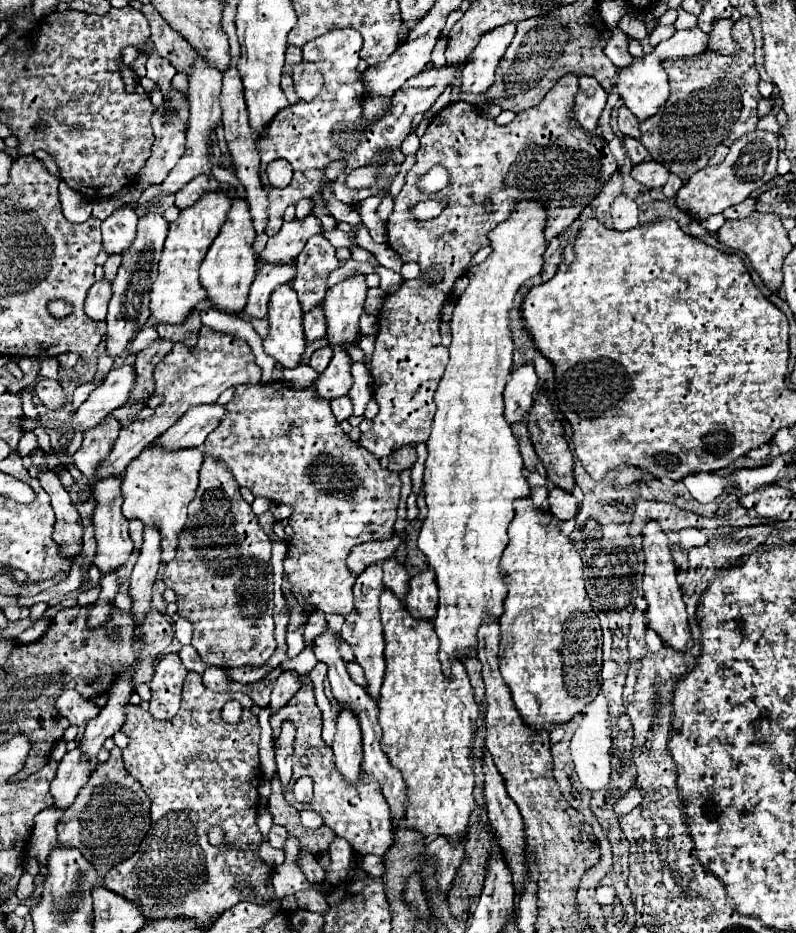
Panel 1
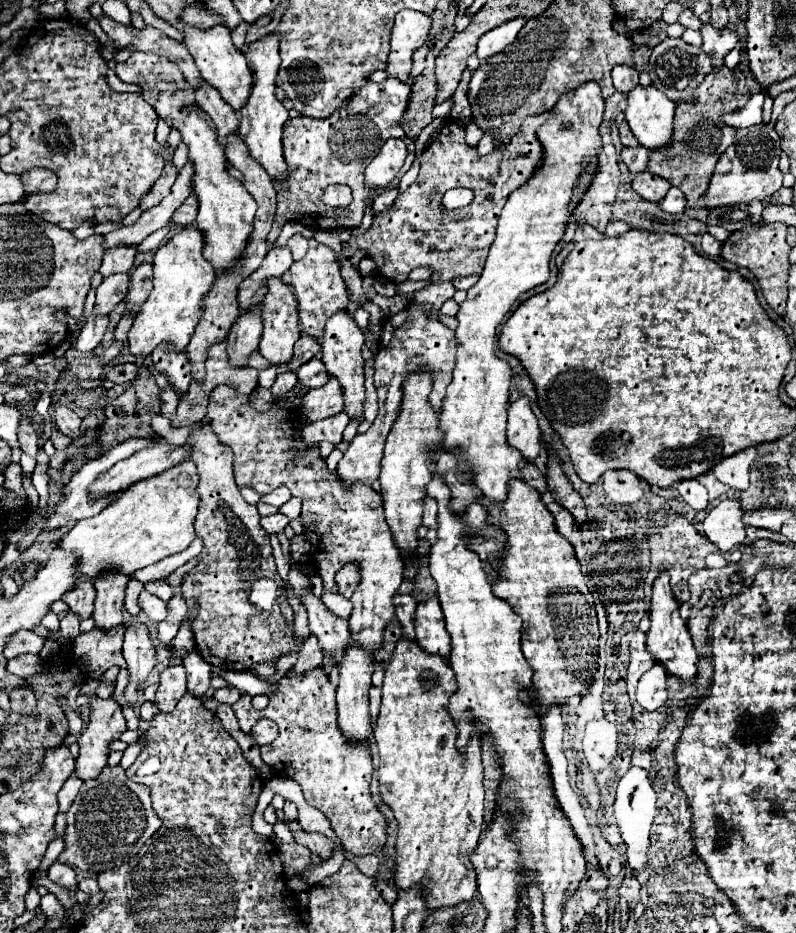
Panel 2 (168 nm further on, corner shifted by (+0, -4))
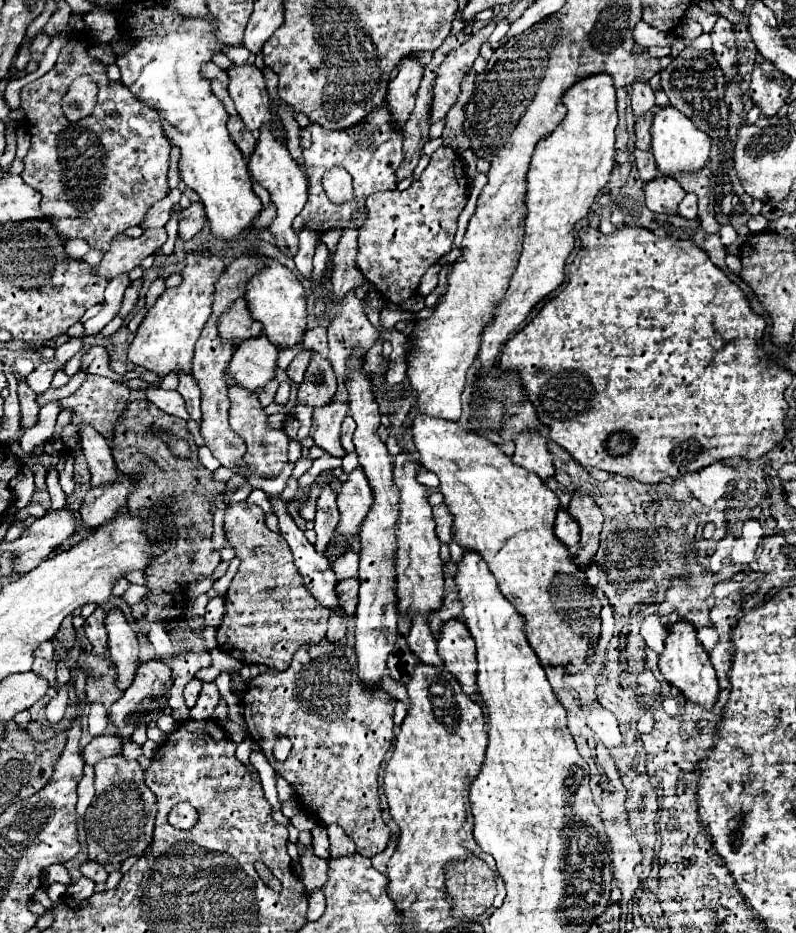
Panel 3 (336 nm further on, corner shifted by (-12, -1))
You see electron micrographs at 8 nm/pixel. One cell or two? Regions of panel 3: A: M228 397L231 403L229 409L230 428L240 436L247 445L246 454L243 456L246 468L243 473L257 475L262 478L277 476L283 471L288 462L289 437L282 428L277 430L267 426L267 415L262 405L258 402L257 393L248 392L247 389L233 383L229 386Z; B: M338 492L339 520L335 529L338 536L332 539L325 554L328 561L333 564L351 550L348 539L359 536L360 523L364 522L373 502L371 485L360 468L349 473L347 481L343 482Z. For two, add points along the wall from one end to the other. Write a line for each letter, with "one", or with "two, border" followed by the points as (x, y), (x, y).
A: one
B: one

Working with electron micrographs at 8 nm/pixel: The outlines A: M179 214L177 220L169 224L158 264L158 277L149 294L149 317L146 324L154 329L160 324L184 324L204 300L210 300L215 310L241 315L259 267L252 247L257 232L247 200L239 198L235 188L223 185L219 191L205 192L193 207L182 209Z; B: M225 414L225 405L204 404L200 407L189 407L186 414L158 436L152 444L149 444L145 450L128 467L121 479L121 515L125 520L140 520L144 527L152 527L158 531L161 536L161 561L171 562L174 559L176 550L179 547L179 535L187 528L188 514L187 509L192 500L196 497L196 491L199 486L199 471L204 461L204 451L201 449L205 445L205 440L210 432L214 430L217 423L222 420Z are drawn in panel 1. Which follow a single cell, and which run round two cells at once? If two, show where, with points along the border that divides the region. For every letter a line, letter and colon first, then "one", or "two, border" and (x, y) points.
A: two, border (235, 194), (230, 200), (226, 219), (199, 265), (198, 278), (205, 289), (207, 299)
B: two, border (153, 443), (166, 451), (187, 447), (200, 447)

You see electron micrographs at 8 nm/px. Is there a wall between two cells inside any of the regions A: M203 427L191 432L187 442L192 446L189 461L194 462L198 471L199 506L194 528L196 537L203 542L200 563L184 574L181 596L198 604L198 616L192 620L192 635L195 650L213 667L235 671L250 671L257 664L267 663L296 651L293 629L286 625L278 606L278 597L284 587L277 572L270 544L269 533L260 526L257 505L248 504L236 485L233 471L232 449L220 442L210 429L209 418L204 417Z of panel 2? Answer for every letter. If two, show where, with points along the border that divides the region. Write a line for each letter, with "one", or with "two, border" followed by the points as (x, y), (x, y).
A: one

